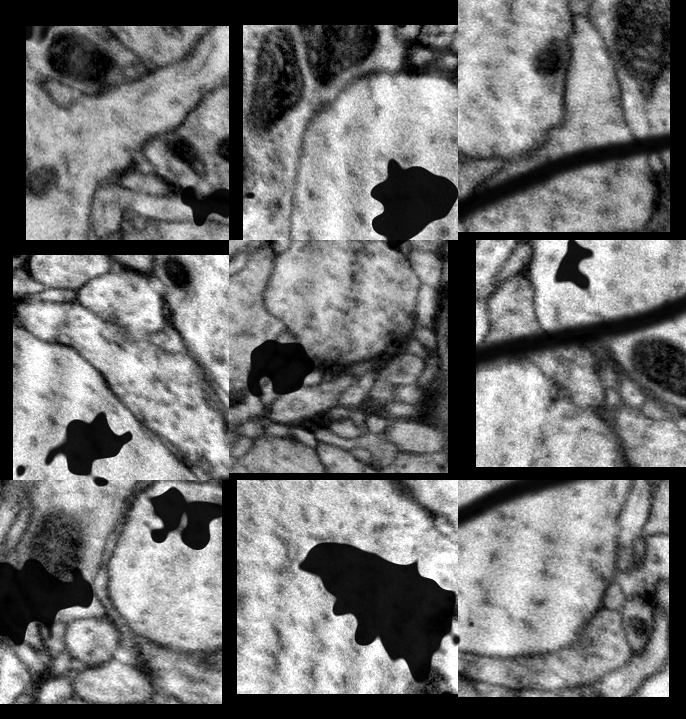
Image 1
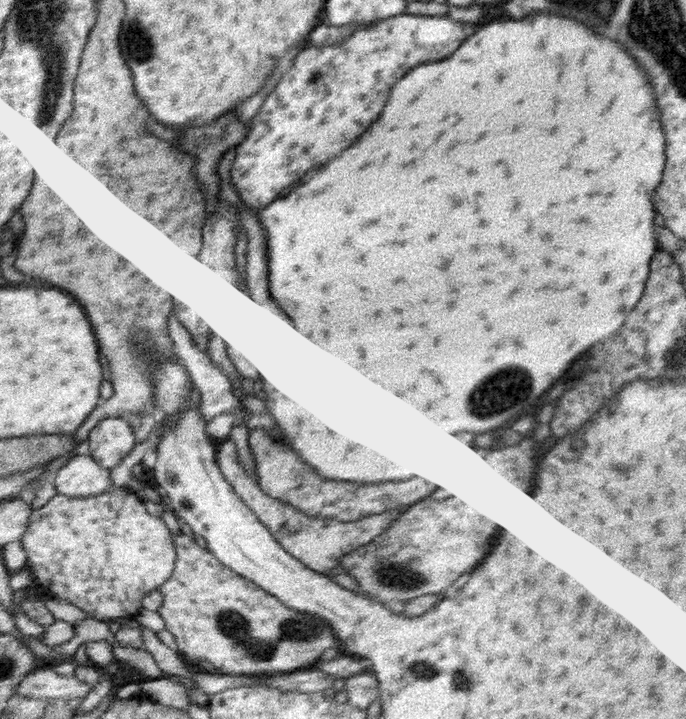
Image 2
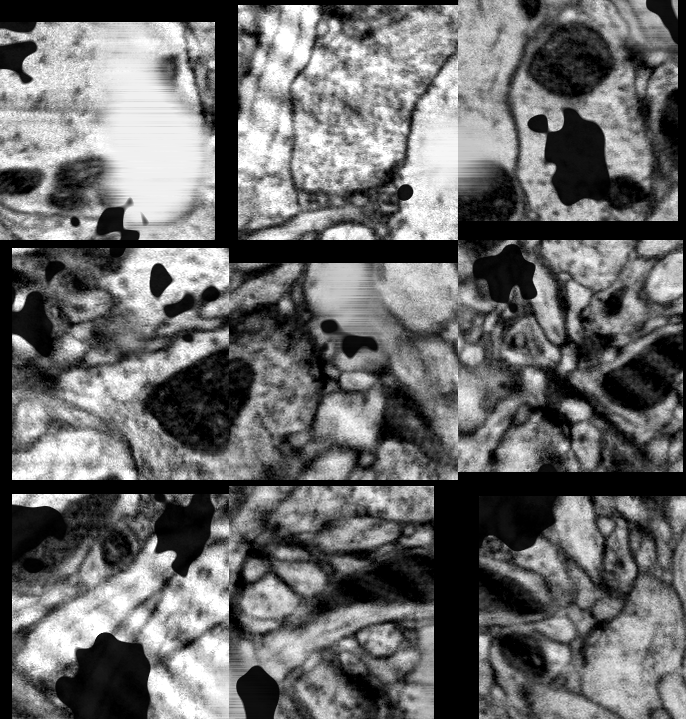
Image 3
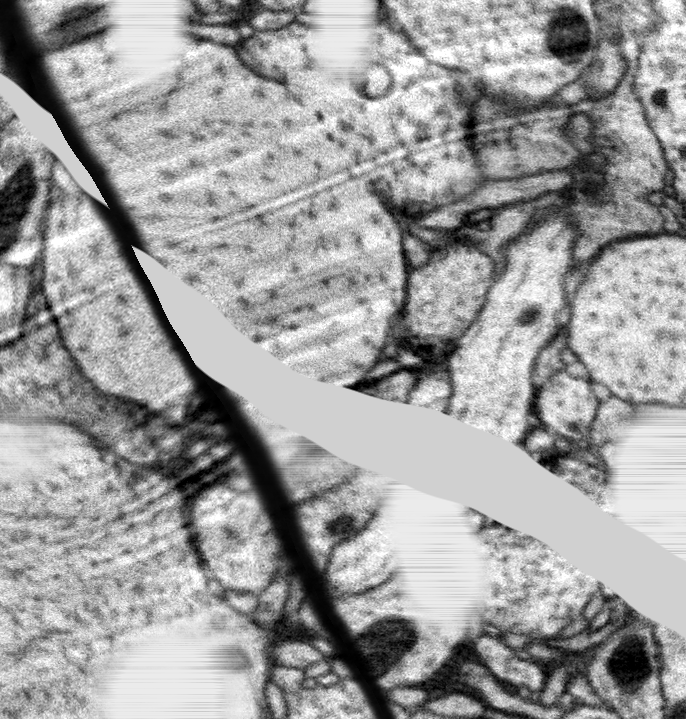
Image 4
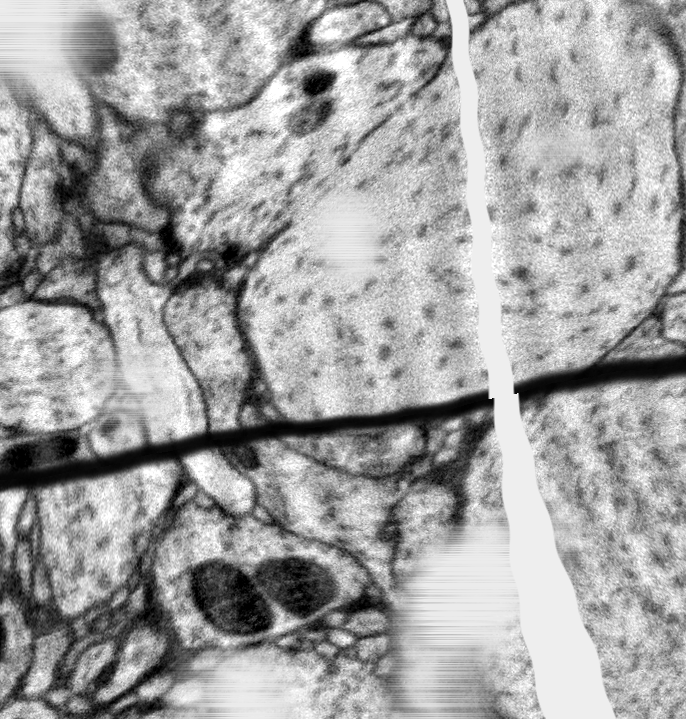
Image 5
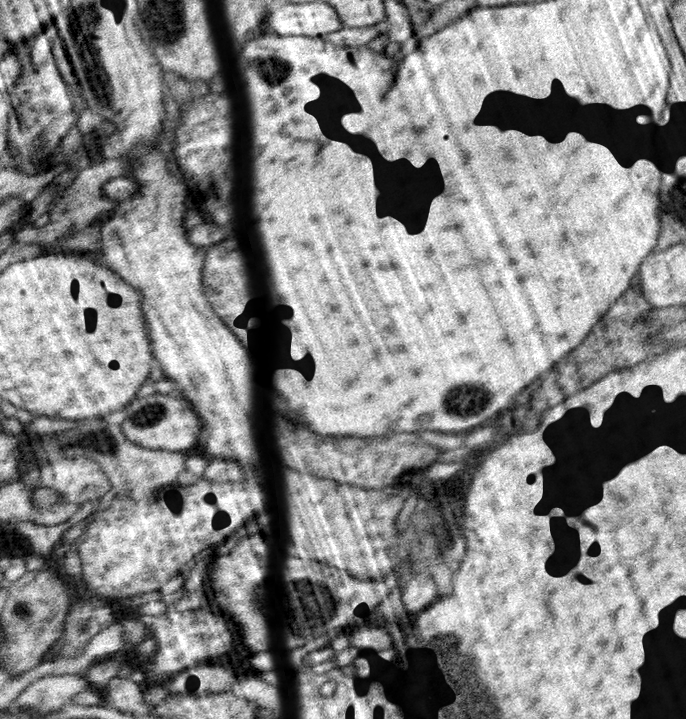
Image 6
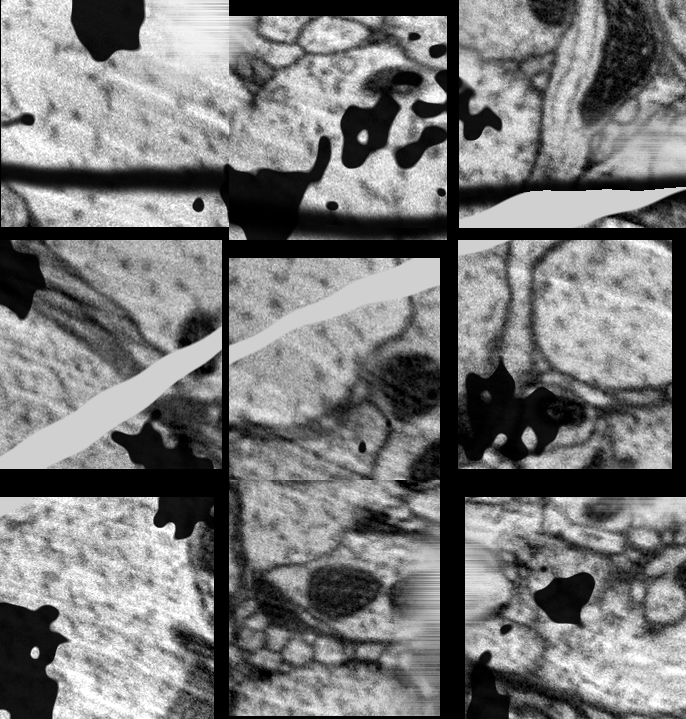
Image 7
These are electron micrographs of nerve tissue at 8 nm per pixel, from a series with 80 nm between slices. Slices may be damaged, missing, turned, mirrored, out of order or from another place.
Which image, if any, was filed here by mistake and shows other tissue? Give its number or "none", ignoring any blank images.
3

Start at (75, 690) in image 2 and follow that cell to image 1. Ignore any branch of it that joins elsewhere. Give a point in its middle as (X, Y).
(415, 437)

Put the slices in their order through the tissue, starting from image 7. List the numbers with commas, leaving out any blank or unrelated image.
7, 6, 5, 4, 2, 1

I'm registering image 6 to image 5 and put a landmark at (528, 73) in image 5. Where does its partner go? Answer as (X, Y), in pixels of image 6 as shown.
(492, 85)

